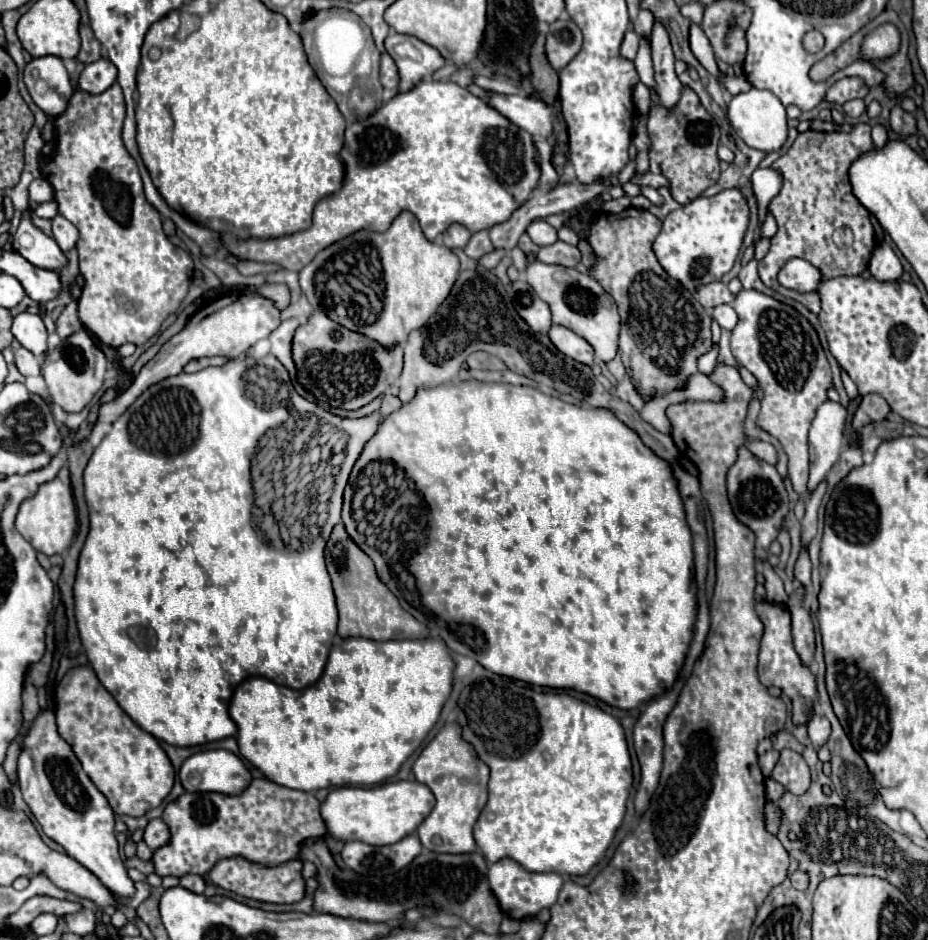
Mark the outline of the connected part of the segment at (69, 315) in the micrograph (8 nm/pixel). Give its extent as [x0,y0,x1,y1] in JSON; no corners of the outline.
[57,301,81,339]

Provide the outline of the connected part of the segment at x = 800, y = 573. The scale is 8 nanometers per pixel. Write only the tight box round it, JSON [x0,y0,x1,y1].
[795,551,811,589]

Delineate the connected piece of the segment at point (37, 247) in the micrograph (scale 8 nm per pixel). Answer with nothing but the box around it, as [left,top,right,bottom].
[11,211,67,271]

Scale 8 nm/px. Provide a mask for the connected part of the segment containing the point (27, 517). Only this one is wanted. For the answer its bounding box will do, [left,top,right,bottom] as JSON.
[15,477,77,555]

